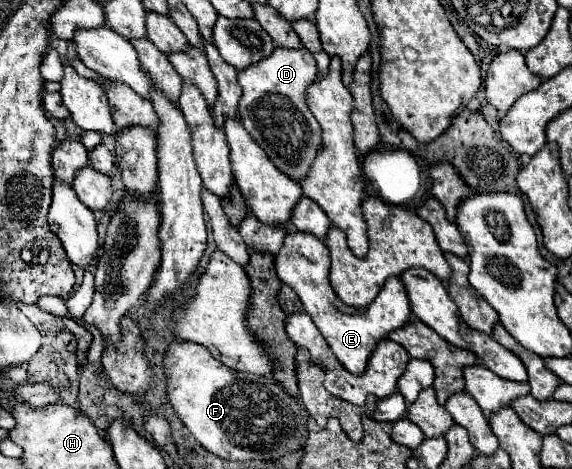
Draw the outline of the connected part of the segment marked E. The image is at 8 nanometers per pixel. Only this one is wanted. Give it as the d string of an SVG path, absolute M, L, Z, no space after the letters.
M287 233L283 247L275 255L275 269L283 283L287 283L301 299L305 311L317 325L319 333L329 343L331 351L339 359L339 363L351 373L363 373L367 367L367 357L371 355L377 341L385 339L391 331L409 323L411 307L403 283L399 277L389 277L383 291L371 301L367 307L351 307L345 305L333 291L329 283L329 249L323 245L321 239L313 237L311 233Z

